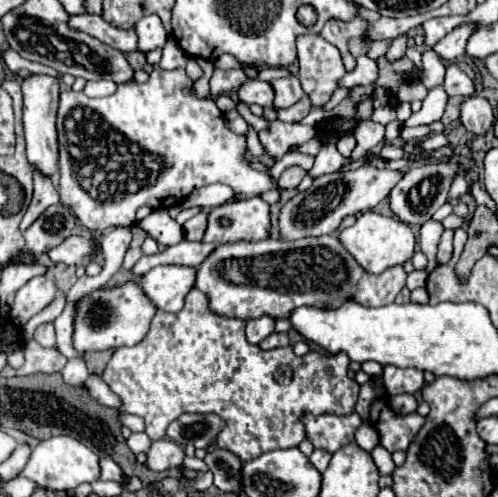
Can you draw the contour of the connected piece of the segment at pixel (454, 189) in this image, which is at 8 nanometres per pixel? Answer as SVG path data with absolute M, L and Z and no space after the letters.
M456 174L456 178L452 180L452 186L450 186L450 192L448 192L448 196L452 198L452 200L458 200L462 194L466 194L468 192L468 180L466 180L466 176L464 174Z

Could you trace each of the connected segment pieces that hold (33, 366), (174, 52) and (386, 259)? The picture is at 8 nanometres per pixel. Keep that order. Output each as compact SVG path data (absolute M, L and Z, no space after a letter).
M34 340L26 344L24 356L26 356L26 362L18 370L18 374L38 374L38 372L52 374L64 368L64 356L58 354L56 348L42 348Z
M168 38L164 48L162 48L162 60L160 60L160 68L162 70L176 70L176 68L184 68L188 62L188 58L182 54L182 50L178 50L178 44L174 42L174 38Z
M362 212L358 214L358 220L354 226L340 232L340 242L344 248L354 256L354 260L368 272L380 274L392 266L402 266L406 260L414 256L416 238L408 224L400 222L398 218L388 218L378 212Z

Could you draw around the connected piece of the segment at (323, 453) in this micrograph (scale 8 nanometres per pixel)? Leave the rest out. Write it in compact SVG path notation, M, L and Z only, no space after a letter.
M316 448L312 454L310 454L310 462L316 466L316 470L318 472L324 472L326 470L326 466L328 466L328 462L330 462L330 452L328 450L320 450L320 448Z

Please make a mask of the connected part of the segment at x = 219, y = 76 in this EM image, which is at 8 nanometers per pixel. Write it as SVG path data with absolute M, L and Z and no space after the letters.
M214 68L214 74L210 78L210 94L216 98L220 94L230 92L232 88L236 90L238 86L242 86L242 82L246 82L246 72L244 70L220 70Z

